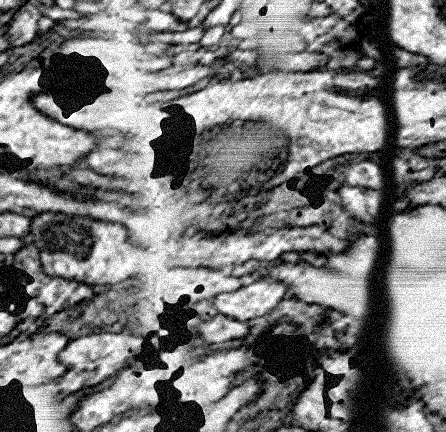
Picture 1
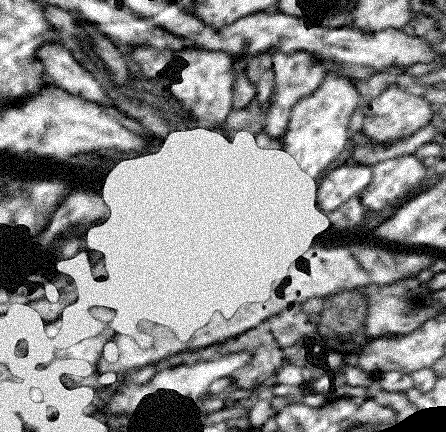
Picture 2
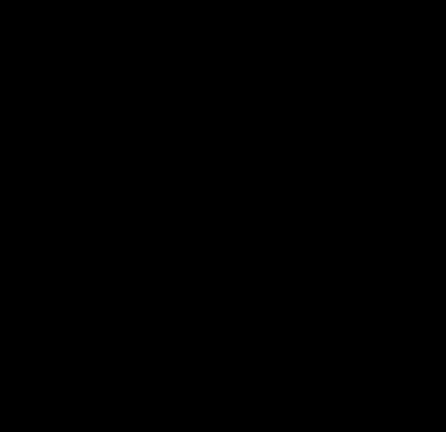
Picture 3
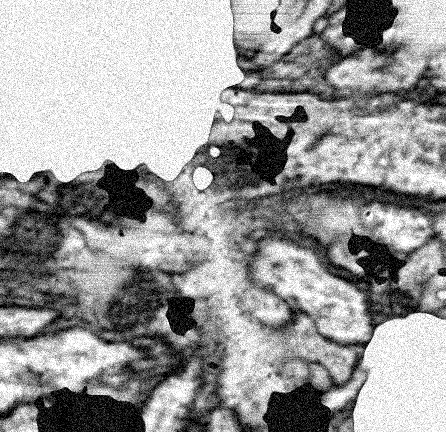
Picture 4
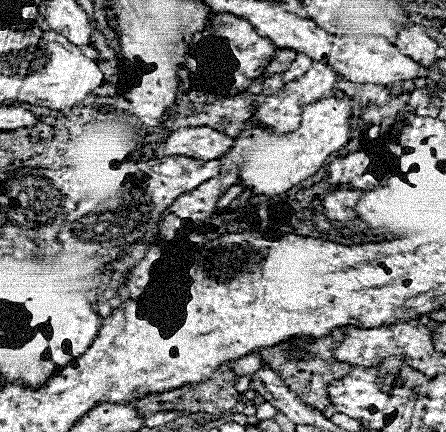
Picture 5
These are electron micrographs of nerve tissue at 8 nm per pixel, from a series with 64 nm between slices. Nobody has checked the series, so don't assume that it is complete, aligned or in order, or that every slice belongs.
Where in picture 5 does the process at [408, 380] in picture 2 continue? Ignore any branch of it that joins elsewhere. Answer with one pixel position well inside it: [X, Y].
[347, 424]

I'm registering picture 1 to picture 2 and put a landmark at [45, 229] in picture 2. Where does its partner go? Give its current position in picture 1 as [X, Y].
[78, 273]

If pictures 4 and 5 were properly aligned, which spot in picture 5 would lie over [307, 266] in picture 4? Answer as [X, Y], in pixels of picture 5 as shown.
[307, 163]

